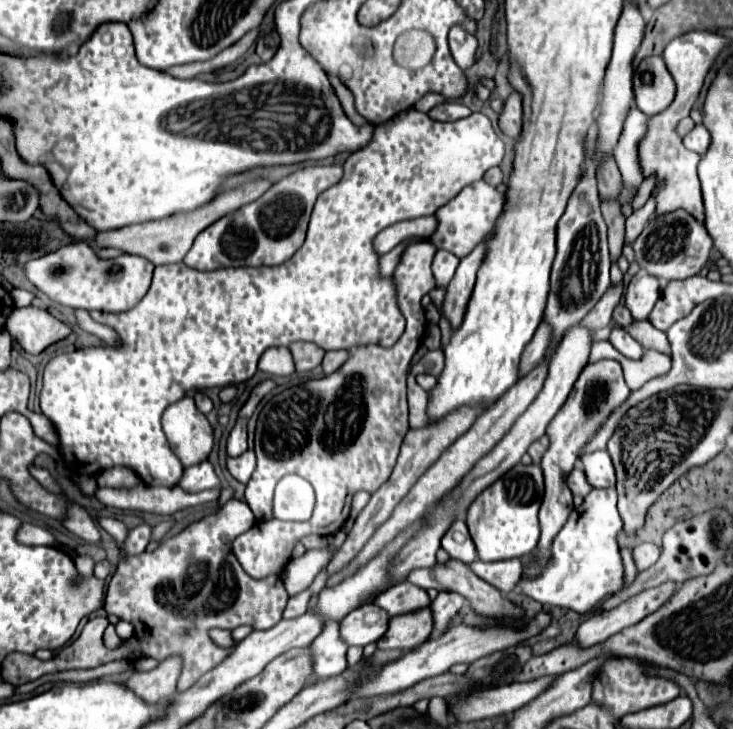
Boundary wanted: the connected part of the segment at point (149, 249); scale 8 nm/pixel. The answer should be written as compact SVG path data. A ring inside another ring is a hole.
M255 180L255 182L243 184L239 188L233 188L233 190L227 190L227 192L219 192L211 202L199 206L197 210L191 210L191 212L185 212L185 214L183 212L181 214L173 214L169 218L151 220L151 222L143 222L143 224L131 224L127 228L117 228L117 230L109 230L109 232L97 232L95 238L91 238L91 240L73 238L73 242L85 242L95 252L101 250L101 248L117 248L117 250L123 250L125 254L143 256L149 262L153 262L155 266L171 264L171 262L181 262L185 258L185 254L189 252L195 236L201 230L205 230L207 226L211 226L215 220L219 220L221 216L229 214L231 210L237 210L243 204L249 204L249 202L257 200L269 186L271 186L269 180Z

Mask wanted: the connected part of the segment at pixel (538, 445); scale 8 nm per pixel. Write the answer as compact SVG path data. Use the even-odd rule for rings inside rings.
M543 436L543 438L539 438L537 442L531 444L531 448L529 448L529 456L533 458L533 464L539 464L539 462L541 462L543 454L547 452L547 448L549 448L549 438L547 438L547 436Z

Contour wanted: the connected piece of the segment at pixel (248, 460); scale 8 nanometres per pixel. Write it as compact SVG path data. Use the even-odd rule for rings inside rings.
M247 450L245 454L241 454L237 458L227 458L227 470L231 472L231 476L235 480L239 480L241 484L247 484L255 470L255 452Z

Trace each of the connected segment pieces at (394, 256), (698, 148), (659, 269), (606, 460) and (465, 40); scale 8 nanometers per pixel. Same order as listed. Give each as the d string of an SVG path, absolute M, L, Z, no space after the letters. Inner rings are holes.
M417 238L401 242L401 244L395 246L391 252L387 252L387 254L383 254L383 256L379 258L379 276L381 276L381 278L389 278L389 276L393 274L397 262L399 262L399 256L403 254L403 248L407 246L407 242L417 242Z
M695 126L695 128L683 138L683 144L685 144L689 150L693 150L693 152L697 152L697 154L703 156L703 154L707 152L709 144L711 144L711 136L709 136L709 132L707 132L705 126Z
M677 210L675 214L651 218L645 224L639 238L633 242L633 250L635 250L637 264L643 270L647 270L647 274L659 278L661 282L671 282L671 280L685 280L699 274L711 256L713 242L703 224L687 216L687 212Z
M607 450L583 454L581 462L583 462L583 472L587 476L587 482L593 488L615 486L615 470L613 470L613 462L611 462L611 456L607 454Z
M453 26L449 30L449 48L451 54L461 70L469 68L475 62L475 50L477 50L477 38L469 34L461 26Z

